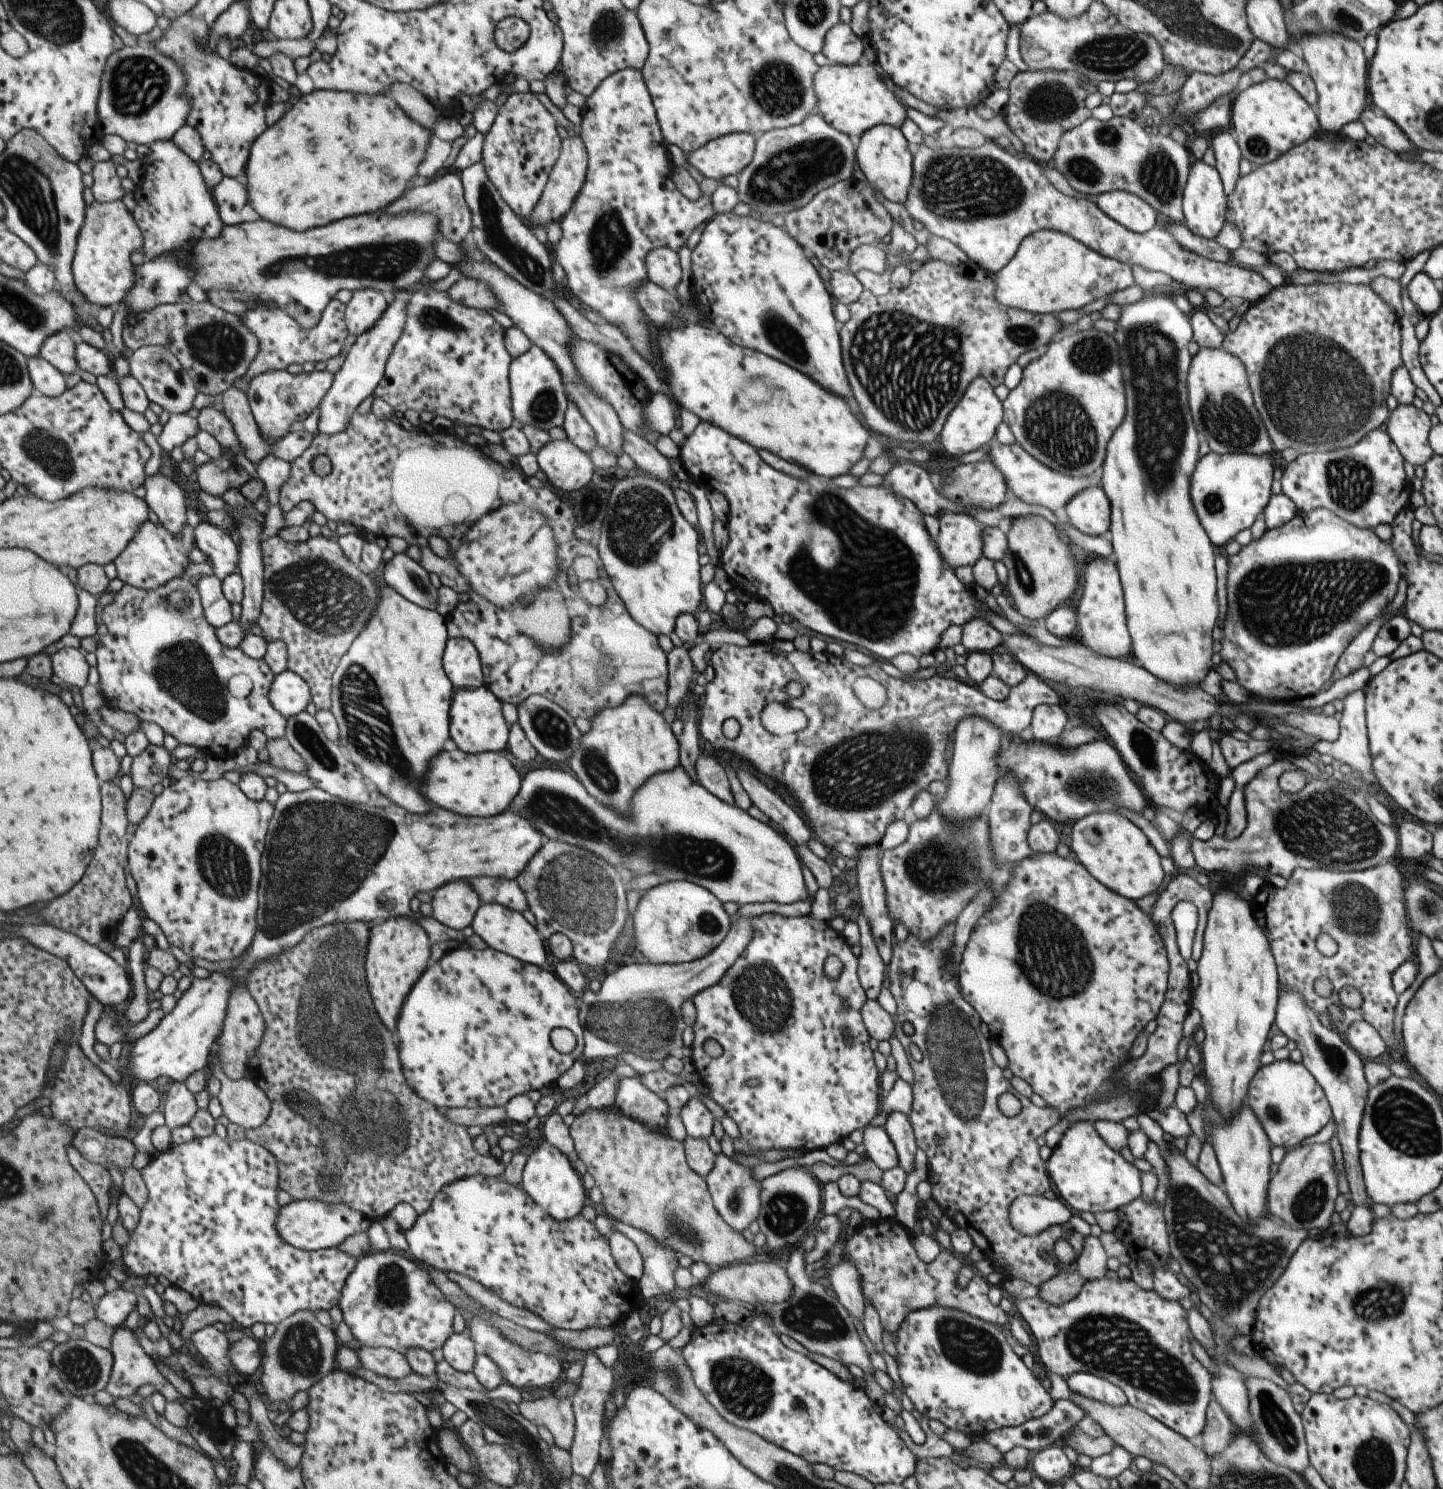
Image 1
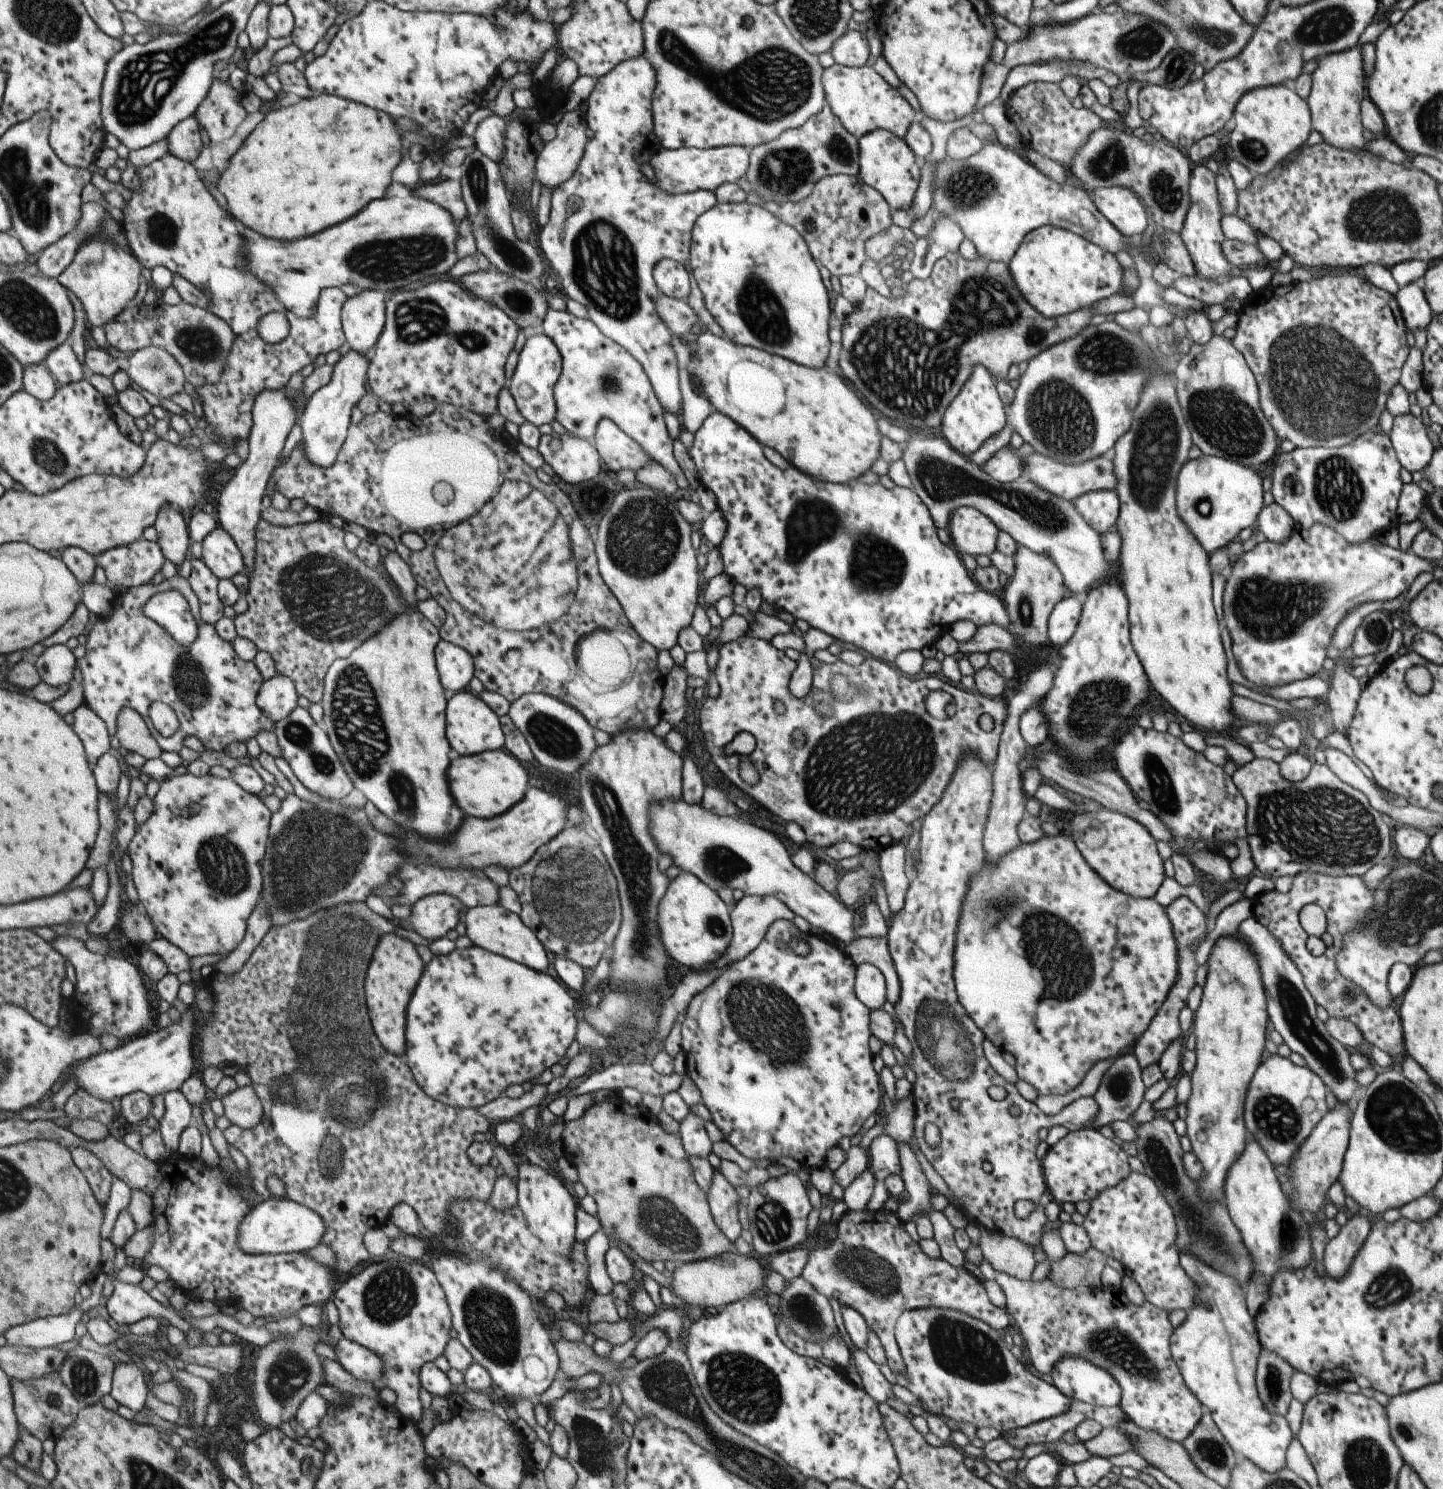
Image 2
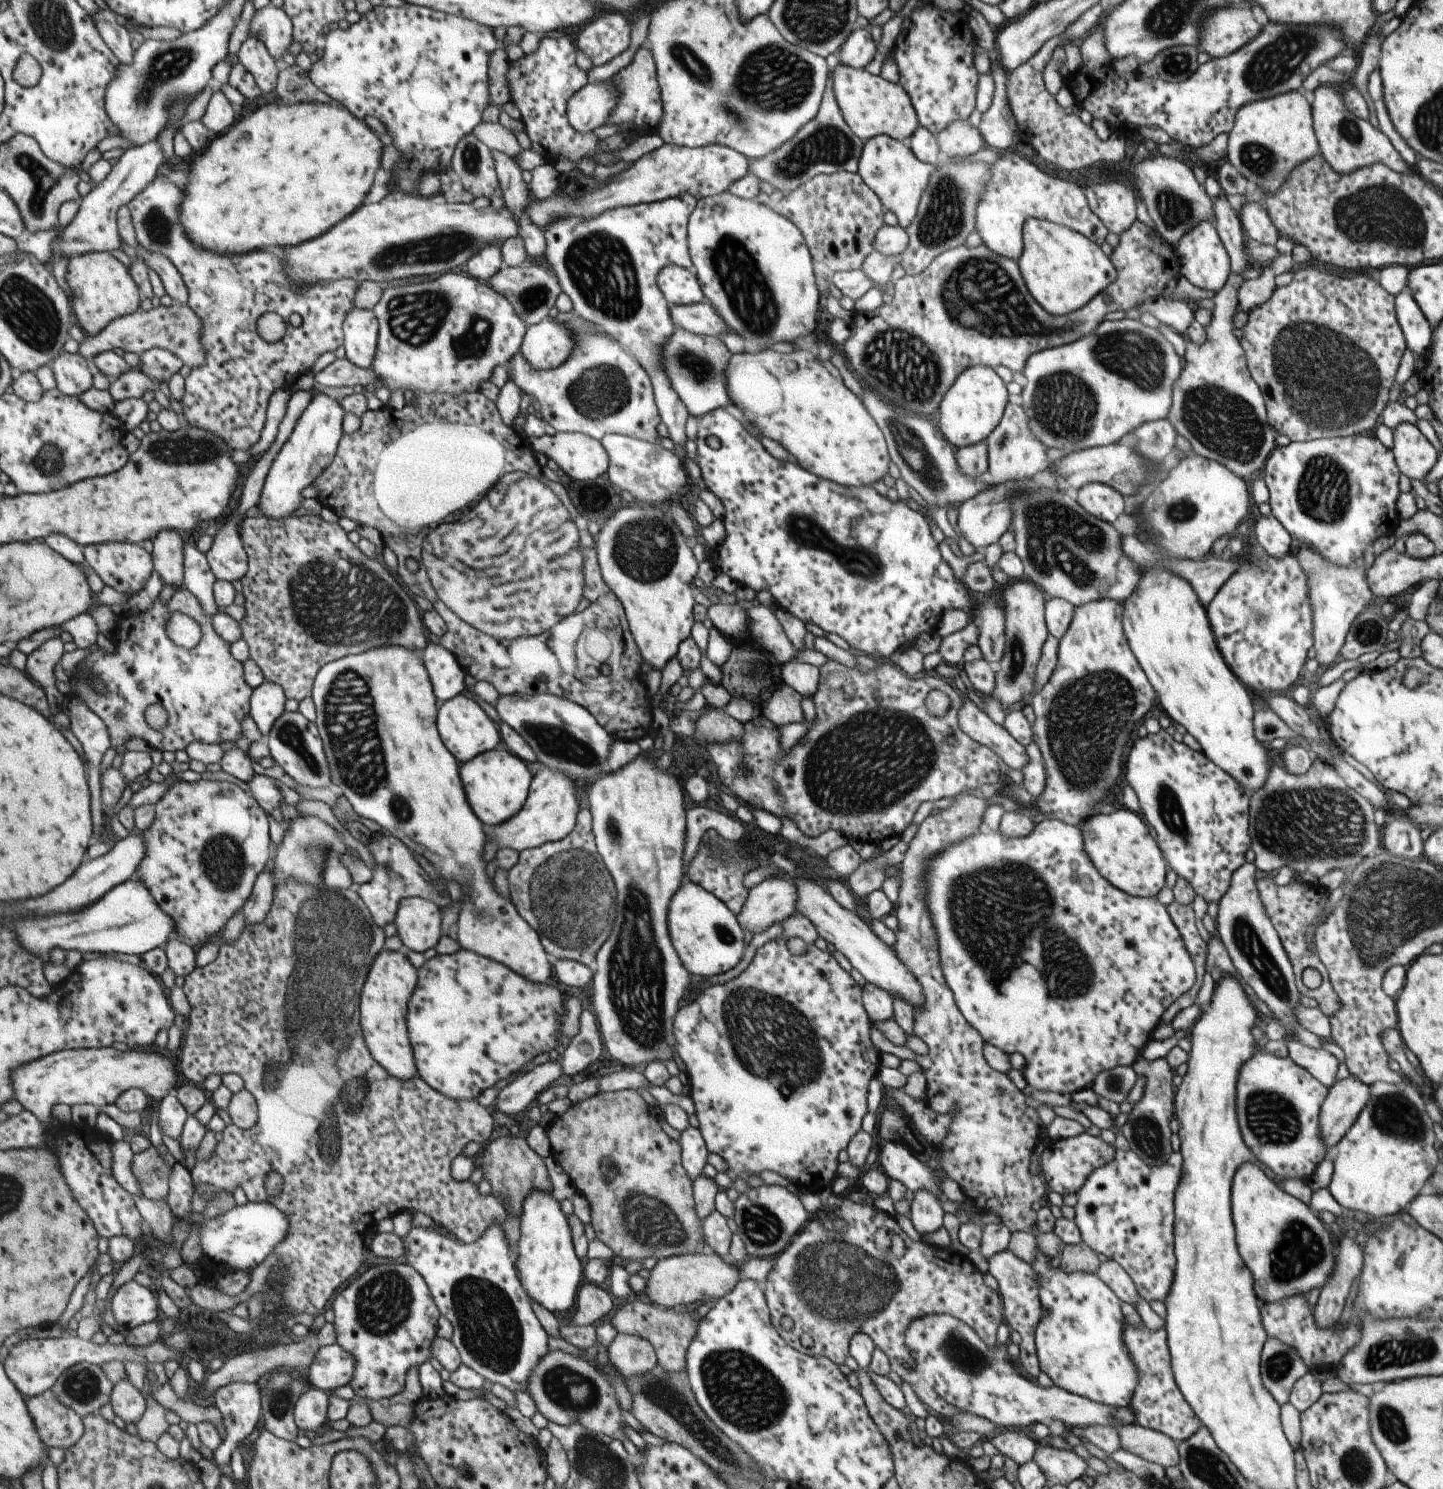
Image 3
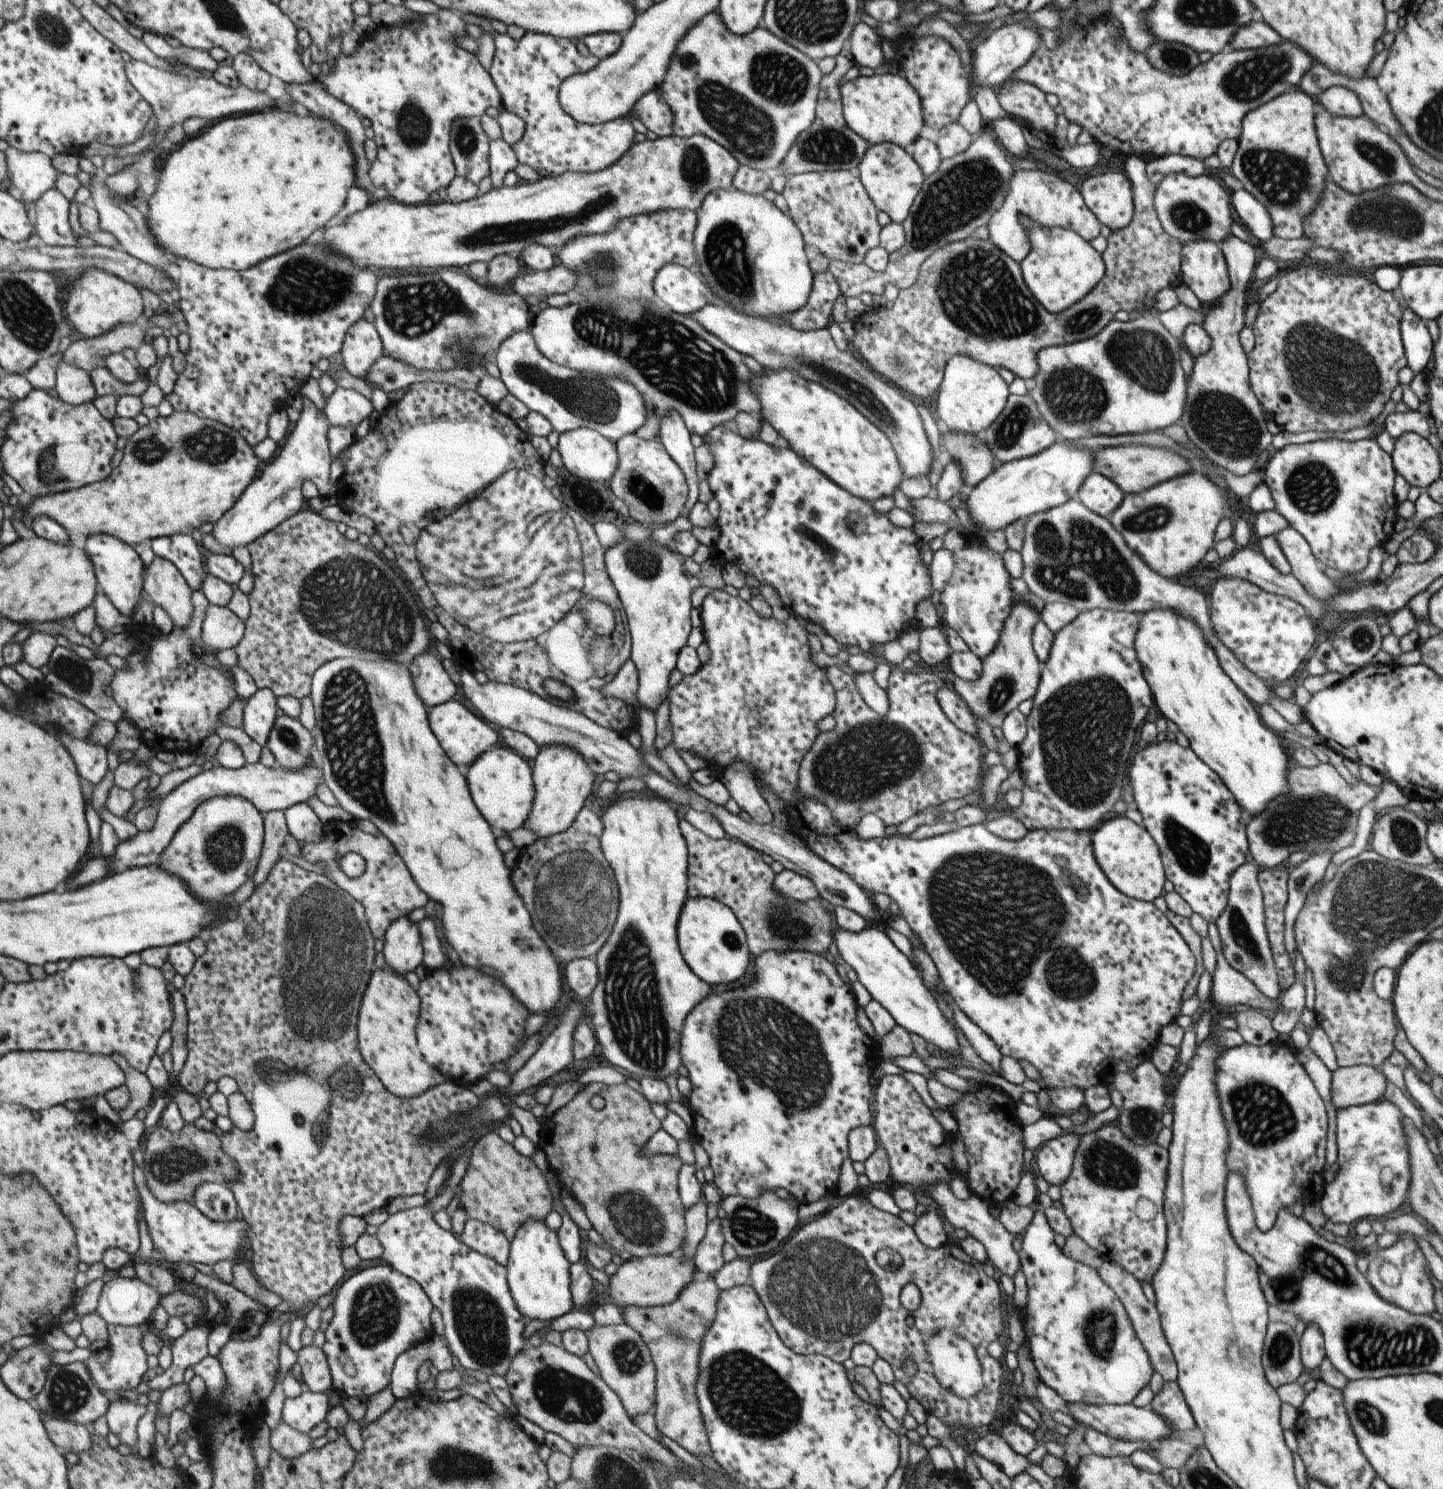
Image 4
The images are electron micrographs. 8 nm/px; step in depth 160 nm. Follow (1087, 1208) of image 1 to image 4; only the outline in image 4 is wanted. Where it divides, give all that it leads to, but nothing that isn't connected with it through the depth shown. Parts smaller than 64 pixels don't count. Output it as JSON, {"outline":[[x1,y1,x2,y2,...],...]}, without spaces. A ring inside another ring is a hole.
{"outline":[[1064,1134,1045,1142,1033,1158,1034,1171,1041,1175,1048,1185,1061,1186,1071,1174,1073,1150,1079,1142,1075,1134]]}

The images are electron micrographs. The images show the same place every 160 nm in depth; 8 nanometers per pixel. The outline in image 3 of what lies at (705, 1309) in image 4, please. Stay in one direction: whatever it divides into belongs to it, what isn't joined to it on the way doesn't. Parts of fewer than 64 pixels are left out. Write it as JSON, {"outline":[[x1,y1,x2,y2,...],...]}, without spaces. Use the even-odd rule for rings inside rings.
{"outline":[[637,1300,623,1304,623,1306,621,1305,611,1318,610,1324,617,1333,635,1335,650,1342,651,1346,655,1349,656,1362,666,1371,681,1373,685,1372,685,1353,689,1342,691,1342,691,1337,696,1331,696,1324,700,1320,696,1314,695,1307,685,1307,683,1312,680,1312,679,1308,659,1308,655,1303,649,1304,649,1302],[691,1308,694,1308,693,1312],[675,1309,679,1312,675,1312],[691,1317,698,1320,693,1320]]}

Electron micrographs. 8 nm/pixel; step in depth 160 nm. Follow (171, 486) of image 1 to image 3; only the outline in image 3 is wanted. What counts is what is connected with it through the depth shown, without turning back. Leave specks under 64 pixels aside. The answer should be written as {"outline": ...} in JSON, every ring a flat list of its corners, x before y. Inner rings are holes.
{"outline":[[175,529,162,530,153,540,155,571,159,572,165,584,176,586,175,592,183,588,186,575,185,548,183,536]]}

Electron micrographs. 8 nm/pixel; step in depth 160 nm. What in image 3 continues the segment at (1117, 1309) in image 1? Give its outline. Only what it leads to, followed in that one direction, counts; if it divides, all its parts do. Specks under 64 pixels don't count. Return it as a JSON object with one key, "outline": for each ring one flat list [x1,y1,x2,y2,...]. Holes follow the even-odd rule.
{"outline":[[1009,1250,998,1252,987,1261,986,1272,991,1274,998,1284,998,1295,1002,1305,1002,1316,1009,1330,1013,1329,1019,1333,1021,1341,1018,1345,1018,1357,1021,1368,1031,1376,1037,1376,1040,1372,1036,1348,1034,1347,1034,1330,1044,1315,1044,1310,1038,1299,1038,1276,1031,1265,1025,1264],[1124,1321,1121,1338,1128,1357,1135,1365,1137,1375,1137,1384,1131,1393,1129,1407,1133,1412,1135,1424,1160,1432,1175,1442,1181,1442,1190,1437,1201,1424,1175,1384,1164,1326,1150,1331,1142,1322,1133,1325]]}

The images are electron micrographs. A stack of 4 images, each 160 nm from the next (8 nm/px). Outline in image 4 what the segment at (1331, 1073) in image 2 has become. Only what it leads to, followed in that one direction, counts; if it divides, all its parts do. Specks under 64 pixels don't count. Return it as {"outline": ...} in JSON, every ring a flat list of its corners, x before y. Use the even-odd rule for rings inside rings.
{"outline":[[1245,862,1231,874,1228,881,1226,908,1214,923,1219,931,1221,953,1227,964,1253,982,1255,988,1265,997,1278,999,1282,990,1279,990,1277,971,1273,966,1273,958,1265,934,1262,894,1256,878,1258,872,1253,862]]}

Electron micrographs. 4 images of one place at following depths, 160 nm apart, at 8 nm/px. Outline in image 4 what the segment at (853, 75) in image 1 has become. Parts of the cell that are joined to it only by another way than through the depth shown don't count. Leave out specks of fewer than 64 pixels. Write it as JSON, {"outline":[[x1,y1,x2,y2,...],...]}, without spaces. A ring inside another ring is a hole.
{"outline":[[890,73,858,76,845,82,838,88,843,121,857,136,861,136,868,145,891,143,904,149,913,144,924,126,921,102,917,92,901,75]]}

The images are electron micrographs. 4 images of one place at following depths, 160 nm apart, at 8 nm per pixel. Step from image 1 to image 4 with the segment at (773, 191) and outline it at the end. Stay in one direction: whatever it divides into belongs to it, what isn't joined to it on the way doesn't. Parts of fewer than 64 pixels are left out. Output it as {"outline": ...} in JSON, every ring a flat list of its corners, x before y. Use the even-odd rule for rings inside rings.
{"outline":[[845,40,843,48,835,58,835,68,822,76,817,94,816,106,814,109,814,120,811,122,807,130,803,130,795,140,795,144,785,158,781,160,781,172,786,179,795,176,795,174,807,173,810,171,835,171,835,170,851,170,859,165,868,143,854,134,843,121,842,107,840,104,840,95,838,92,839,80,843,78,843,74,851,67,855,66,854,61,849,52,849,40]]}

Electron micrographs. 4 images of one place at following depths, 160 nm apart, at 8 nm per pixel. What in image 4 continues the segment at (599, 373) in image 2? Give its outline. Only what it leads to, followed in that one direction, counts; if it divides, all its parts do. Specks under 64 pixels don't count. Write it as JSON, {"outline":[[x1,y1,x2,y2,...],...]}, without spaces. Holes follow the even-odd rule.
{"outline":[[530,329,517,332,511,338,507,338,493,357,501,370,501,379,505,382,509,393,530,411,539,412,549,422,552,431,558,434,586,427,615,443,619,438,634,433,646,420,647,412,645,412,643,398,631,382,627,382,623,376,603,376,595,372,575,371,550,362,539,352,535,336]]}

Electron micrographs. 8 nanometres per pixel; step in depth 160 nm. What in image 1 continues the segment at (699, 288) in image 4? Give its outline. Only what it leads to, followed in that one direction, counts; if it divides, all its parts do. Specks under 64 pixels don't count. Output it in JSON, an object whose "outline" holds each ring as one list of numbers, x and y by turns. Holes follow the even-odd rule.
{"outline":[[655,247,644,256,646,278,669,292,674,292,681,278,677,252,670,247]]}

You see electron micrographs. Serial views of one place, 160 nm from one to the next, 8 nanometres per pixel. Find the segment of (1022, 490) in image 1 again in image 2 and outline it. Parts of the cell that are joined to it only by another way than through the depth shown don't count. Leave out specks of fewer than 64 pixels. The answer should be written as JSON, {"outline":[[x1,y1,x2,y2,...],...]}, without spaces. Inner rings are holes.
{"outline":[[1032,453,1022,458,1022,472,1037,488,1042,488,1045,492,1066,501,1072,501,1082,494,1096,490,1114,490,1116,481,1110,454,1101,455,1079,464,1068,465,1051,460,1039,453]]}

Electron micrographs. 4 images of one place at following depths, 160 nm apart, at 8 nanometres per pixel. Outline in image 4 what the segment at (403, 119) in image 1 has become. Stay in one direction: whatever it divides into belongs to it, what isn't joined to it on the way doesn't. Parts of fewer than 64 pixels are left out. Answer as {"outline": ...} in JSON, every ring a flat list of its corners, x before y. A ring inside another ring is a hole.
{"outline":[[278,107,266,109,265,112,253,112,235,118,222,119,217,124,211,124,202,133,195,137,189,137,186,142,175,149,169,149,168,154,160,164,157,172,159,180,155,184,155,190,151,196,146,197,148,206,147,222,151,232,157,238,157,244,161,244,165,250,170,250,174,258,191,260,211,268,211,270,249,270,251,266,265,262,271,256,277,256,281,252,287,252,299,244,303,244,313,232,327,228,330,223,342,215,343,206,349,199,351,188,357,184,357,158,349,146,349,140,345,136,345,130,341,130,331,120,316,117,315,115,300,116,293,111,284,112]]}

